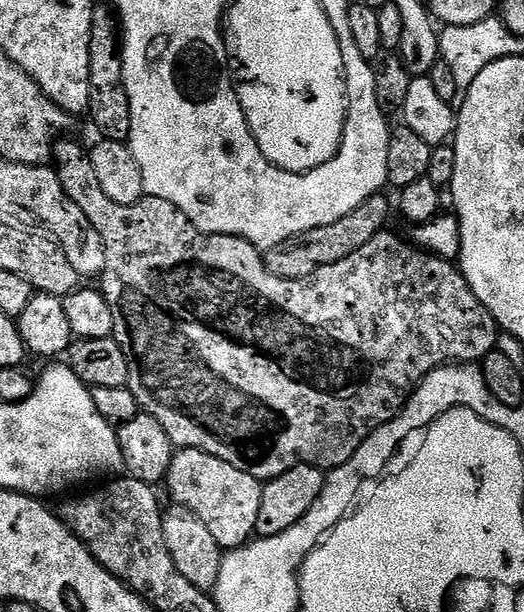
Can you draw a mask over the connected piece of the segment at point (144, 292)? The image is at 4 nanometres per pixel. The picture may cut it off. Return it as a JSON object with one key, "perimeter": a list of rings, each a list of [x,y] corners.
{"perimeter":[[[62,137],[53,145],[52,166],[59,177],[59,185],[63,185],[63,193],[83,209],[87,221],[95,225],[95,233],[103,237],[105,246],[105,267],[99,276],[99,290],[105,296],[107,305],[111,305],[113,318],[113,334],[111,338],[123,349],[123,357],[127,357],[129,370],[128,386],[135,393],[135,401],[139,401],[144,414],[155,417],[163,429],[167,429],[167,437],[171,437],[174,448],[190,447],[203,453],[211,453],[219,457],[219,461],[227,461],[227,465],[235,465],[235,469],[243,469],[243,473],[251,473],[251,477],[268,481],[287,473],[287,469],[295,469],[295,465],[311,465],[320,467],[328,473],[343,461],[351,461],[355,449],[363,445],[363,441],[375,429],[387,425],[403,408],[405,402],[413,395],[413,389],[422,383],[437,367],[446,365],[477,365],[487,353],[498,350],[497,335],[499,328],[491,313],[475,297],[471,285],[467,285],[465,274],[456,262],[441,259],[429,251],[423,251],[408,238],[400,239],[392,235],[389,229],[380,231],[363,249],[351,253],[351,257],[343,257],[343,261],[335,261],[335,265],[323,265],[323,269],[315,269],[307,277],[284,279],[275,277],[267,269],[262,252],[251,241],[234,235],[208,235],[198,229],[171,201],[163,201],[154,195],[146,195],[144,199],[131,205],[119,205],[99,189],[99,180],[95,178],[95,169],[91,169],[89,151],[81,148],[70,137]]]}

